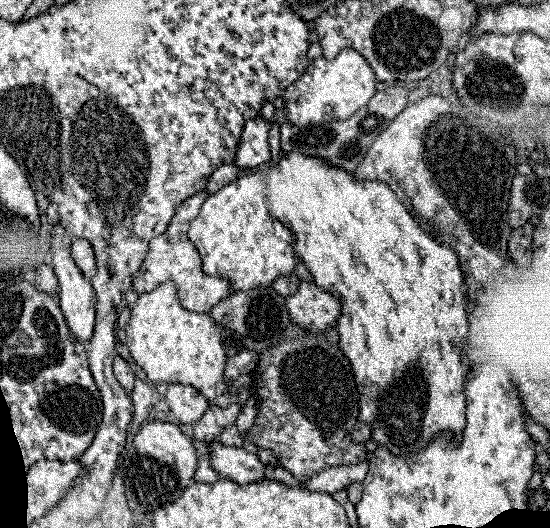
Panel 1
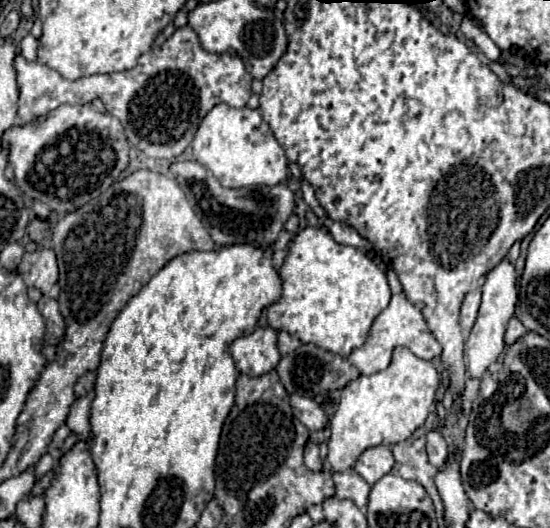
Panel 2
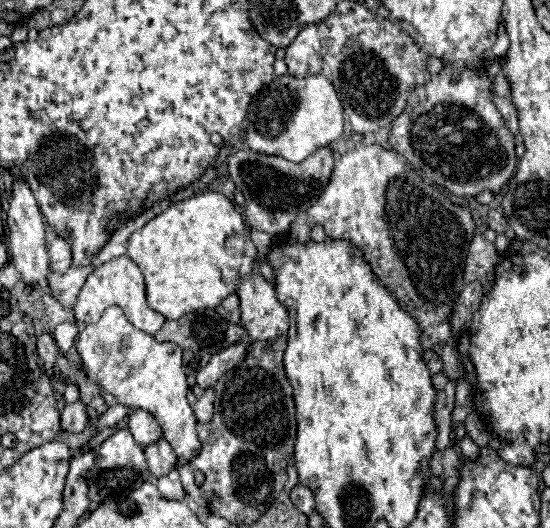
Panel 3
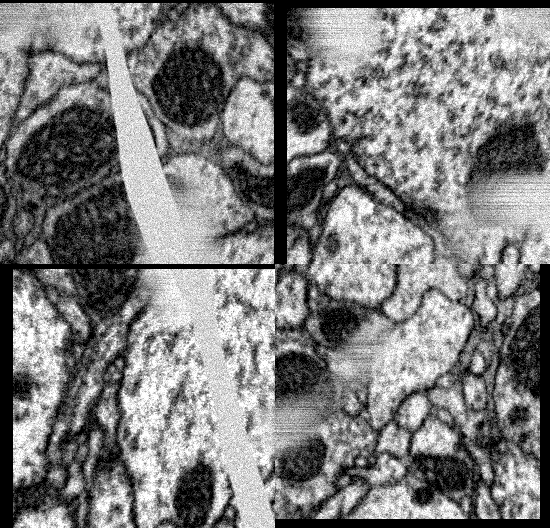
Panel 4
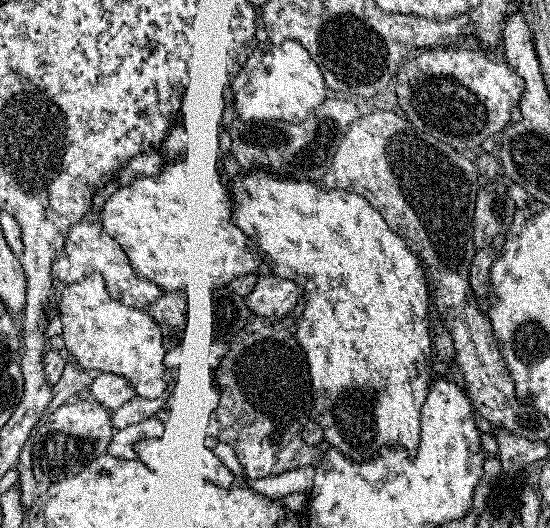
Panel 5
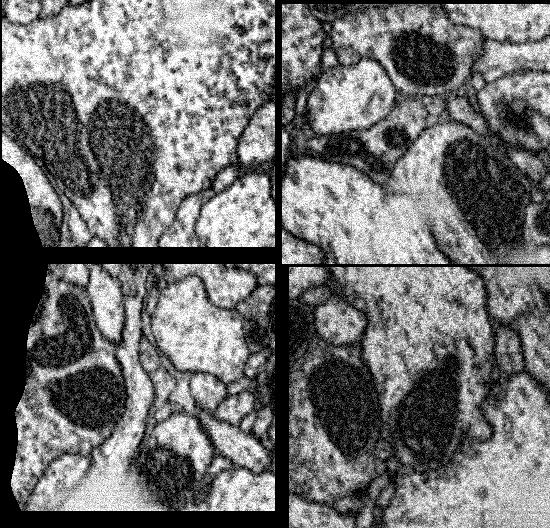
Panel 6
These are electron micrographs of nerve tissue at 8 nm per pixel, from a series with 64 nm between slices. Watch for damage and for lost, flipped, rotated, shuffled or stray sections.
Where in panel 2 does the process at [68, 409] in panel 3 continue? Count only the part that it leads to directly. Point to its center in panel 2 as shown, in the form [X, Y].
[436, 447]

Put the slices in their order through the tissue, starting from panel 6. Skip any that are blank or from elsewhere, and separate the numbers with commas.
6, 1, 5, 2, 4, 3

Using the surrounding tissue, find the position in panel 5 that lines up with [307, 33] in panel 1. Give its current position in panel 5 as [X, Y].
[254, 14]

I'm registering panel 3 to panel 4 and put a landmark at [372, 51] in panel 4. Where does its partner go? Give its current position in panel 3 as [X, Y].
[218, 41]

